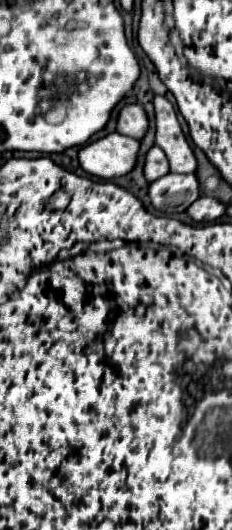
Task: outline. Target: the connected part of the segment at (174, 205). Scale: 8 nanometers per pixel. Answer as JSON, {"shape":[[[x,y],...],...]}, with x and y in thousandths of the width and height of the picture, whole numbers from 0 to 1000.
{"shape":[[[724,326],[638,349],[638,372],[655,391],[707,406],[784,402],[853,375],[853,368],[853,338],[828,326]]]}

